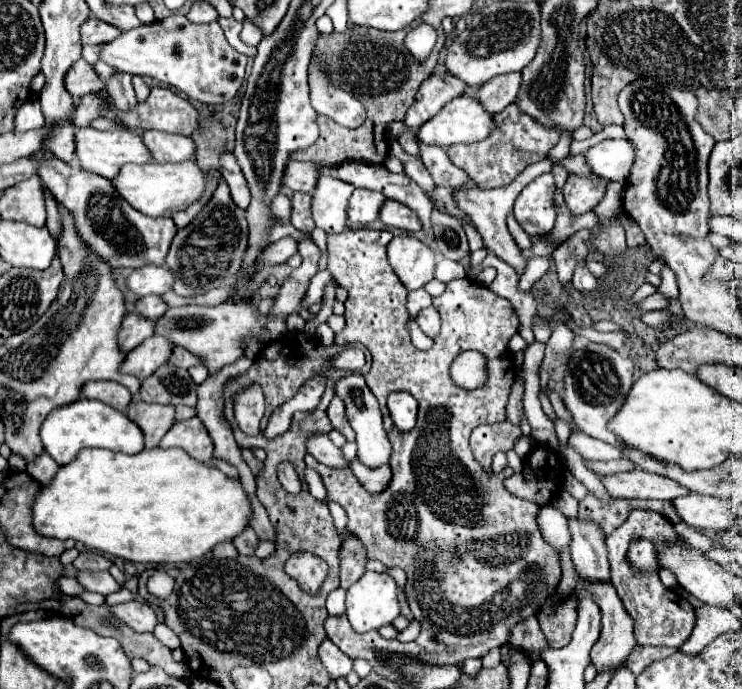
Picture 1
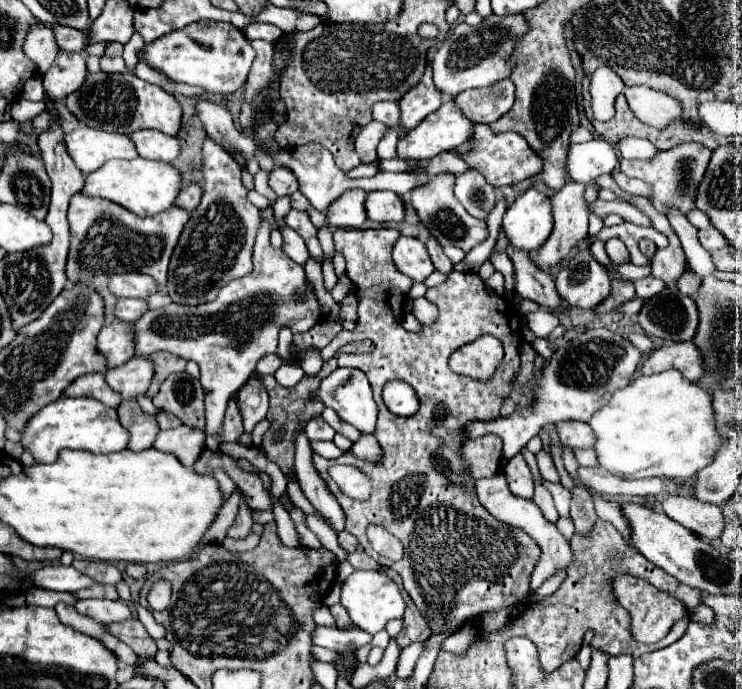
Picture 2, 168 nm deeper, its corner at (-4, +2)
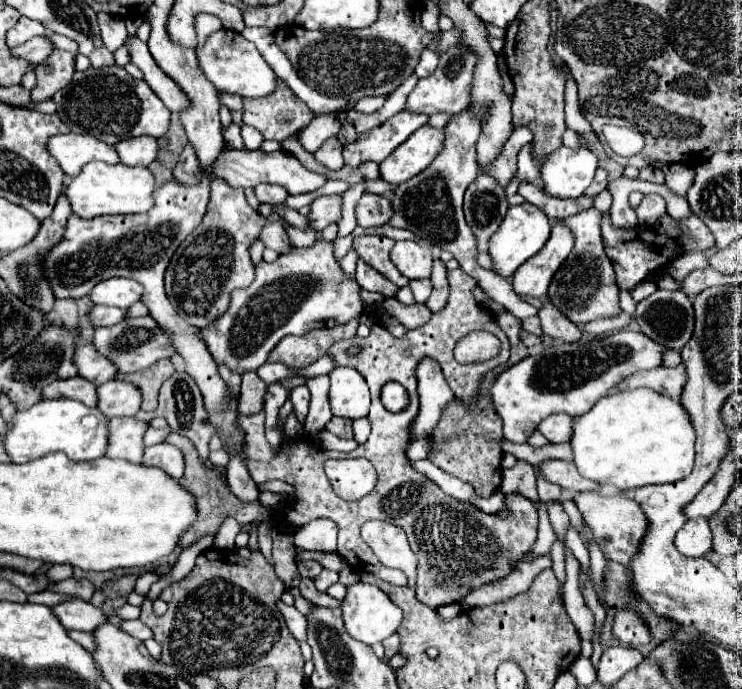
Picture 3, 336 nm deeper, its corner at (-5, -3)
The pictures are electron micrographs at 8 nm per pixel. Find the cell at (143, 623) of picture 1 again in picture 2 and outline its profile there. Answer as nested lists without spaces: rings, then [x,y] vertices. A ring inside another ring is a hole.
[[[82,599],[76,603],[78,613],[88,615],[100,623],[126,621],[132,617],[130,607],[124,601],[108,601],[108,599]]]

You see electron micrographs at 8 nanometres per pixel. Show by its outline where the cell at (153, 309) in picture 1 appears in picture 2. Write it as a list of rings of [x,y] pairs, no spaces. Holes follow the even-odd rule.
[[[118,299],[116,317],[120,321],[138,321],[148,311],[146,299]]]

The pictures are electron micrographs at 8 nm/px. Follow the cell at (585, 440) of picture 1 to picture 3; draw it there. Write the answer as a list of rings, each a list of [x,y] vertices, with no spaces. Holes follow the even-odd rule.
[[[551,414],[539,422],[537,430],[549,442],[567,442],[567,438],[571,438],[571,422],[569,414]]]

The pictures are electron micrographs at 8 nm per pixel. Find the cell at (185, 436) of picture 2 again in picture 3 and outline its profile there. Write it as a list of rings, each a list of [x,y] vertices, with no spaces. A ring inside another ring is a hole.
[[[165,442],[145,448],[141,464],[161,468],[173,480],[179,480],[183,476],[183,454],[179,454],[179,448]]]

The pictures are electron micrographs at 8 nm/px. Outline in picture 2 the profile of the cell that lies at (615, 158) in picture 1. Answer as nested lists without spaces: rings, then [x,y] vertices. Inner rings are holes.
[[[592,139],[570,147],[568,179],[576,183],[594,183],[602,173],[612,173],[618,163],[616,149],[606,139]]]

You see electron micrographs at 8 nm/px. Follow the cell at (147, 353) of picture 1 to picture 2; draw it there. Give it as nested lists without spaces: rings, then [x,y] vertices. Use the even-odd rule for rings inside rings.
[[[132,357],[120,367],[106,371],[108,385],[118,391],[124,399],[134,399],[140,393],[146,393],[154,375],[154,363],[150,357]]]

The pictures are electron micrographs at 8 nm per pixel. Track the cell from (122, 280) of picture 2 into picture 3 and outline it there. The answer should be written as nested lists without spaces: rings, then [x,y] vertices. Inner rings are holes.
[[[109,278],[99,282],[91,292],[89,298],[93,304],[103,306],[115,306],[127,310],[131,304],[139,300],[139,294],[143,292],[143,286],[131,278]]]

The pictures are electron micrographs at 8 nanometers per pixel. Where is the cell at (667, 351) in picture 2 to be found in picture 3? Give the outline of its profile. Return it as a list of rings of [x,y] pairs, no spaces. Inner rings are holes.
[[[679,364],[675,368],[659,366],[655,370],[631,374],[629,378],[625,378],[625,380],[621,380],[617,384],[617,390],[649,388],[649,390],[655,390],[655,392],[659,392],[663,396],[669,396],[673,400],[679,400],[679,394],[683,392],[683,380],[685,380],[683,364]]]

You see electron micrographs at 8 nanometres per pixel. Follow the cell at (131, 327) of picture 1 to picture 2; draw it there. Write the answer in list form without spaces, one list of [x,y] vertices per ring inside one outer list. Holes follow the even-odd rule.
[[[118,321],[102,327],[98,335],[98,351],[106,357],[108,367],[118,367],[134,357],[134,323]]]

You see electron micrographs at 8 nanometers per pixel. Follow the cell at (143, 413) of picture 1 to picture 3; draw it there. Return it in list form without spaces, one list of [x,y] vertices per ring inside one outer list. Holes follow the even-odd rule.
[[[111,418],[109,420],[109,442],[107,458],[121,458],[133,464],[141,462],[143,456],[143,434],[147,424],[135,418]]]

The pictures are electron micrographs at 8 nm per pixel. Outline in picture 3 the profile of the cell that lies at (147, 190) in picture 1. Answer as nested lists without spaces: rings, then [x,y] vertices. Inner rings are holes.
[[[89,162],[81,168],[81,172],[65,186],[63,194],[71,202],[73,214],[79,218],[95,218],[105,214],[137,214],[147,212],[153,206],[153,174],[147,168],[133,168],[123,164],[105,164],[105,162]]]

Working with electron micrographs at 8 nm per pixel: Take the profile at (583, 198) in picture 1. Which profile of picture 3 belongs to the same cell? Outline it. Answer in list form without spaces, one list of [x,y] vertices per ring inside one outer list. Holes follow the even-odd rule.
[[[557,222],[551,230],[551,238],[547,240],[545,248],[539,254],[535,254],[535,258],[529,258],[523,266],[519,266],[519,270],[515,270],[511,278],[515,294],[543,298],[547,294],[547,286],[555,270],[567,258],[571,248],[571,232],[561,222]]]

